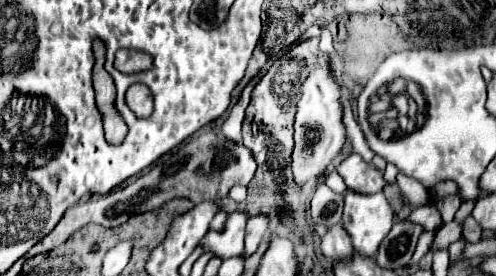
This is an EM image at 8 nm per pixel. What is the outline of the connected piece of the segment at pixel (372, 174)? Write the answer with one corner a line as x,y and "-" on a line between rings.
351,153
339,167
339,175
343,177
345,185
357,193
369,195
369,193
379,193
385,187
383,173
377,171
373,165
363,161
357,153

